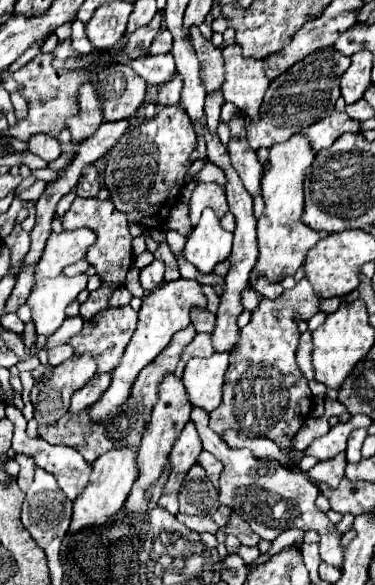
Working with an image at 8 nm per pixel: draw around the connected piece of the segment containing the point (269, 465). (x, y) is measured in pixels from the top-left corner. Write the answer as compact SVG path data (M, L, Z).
M192 408L192 422L200 434L204 450L218 456L224 464L220 474L220 504L232 508L238 516L242 516L250 528L264 540L274 540L282 534L282 530L298 528L298 530L314 530L320 534L320 558L332 566L342 566L344 548L340 546L340 534L336 526L326 518L324 512L316 508L316 496L320 494L318 486L308 480L304 472L298 468L288 468L278 460L256 458L250 450L230 450L224 442L220 442L218 434L208 426L208 412L200 412L200 408Z

